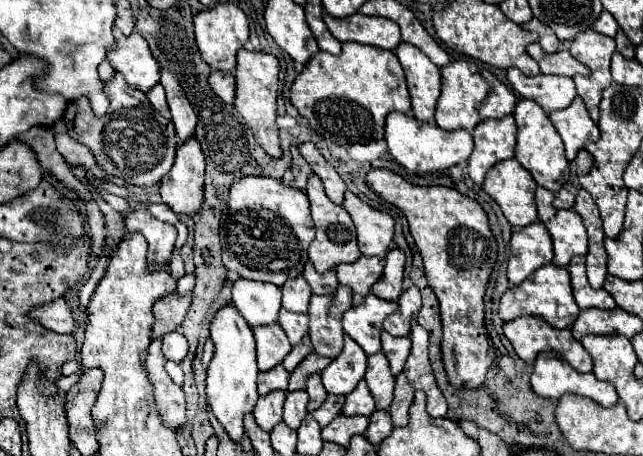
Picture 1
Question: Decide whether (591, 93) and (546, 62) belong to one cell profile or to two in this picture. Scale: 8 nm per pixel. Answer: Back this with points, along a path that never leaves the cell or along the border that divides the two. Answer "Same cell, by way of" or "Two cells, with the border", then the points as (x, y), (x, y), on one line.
Two cells, with the border (569, 51), (574, 59), (586, 65), (589, 69), (589, 75), (577, 74), (573, 78)

